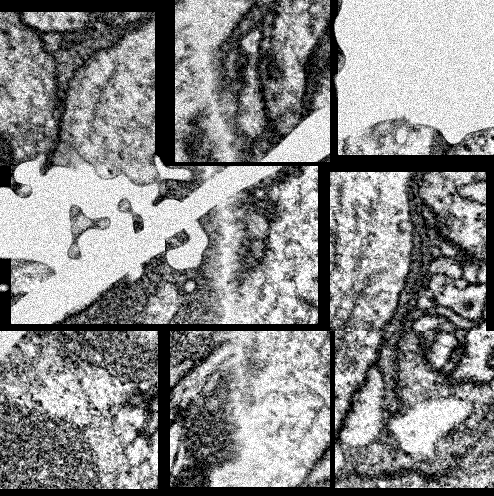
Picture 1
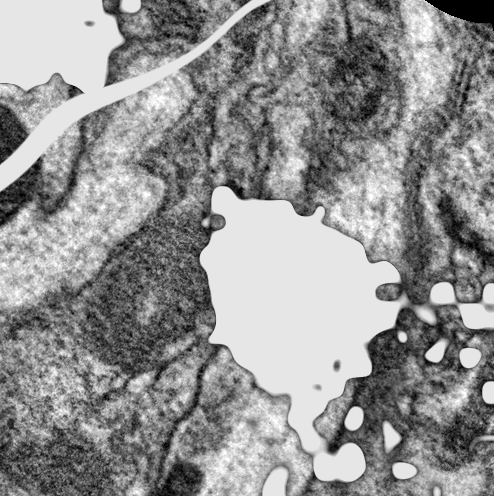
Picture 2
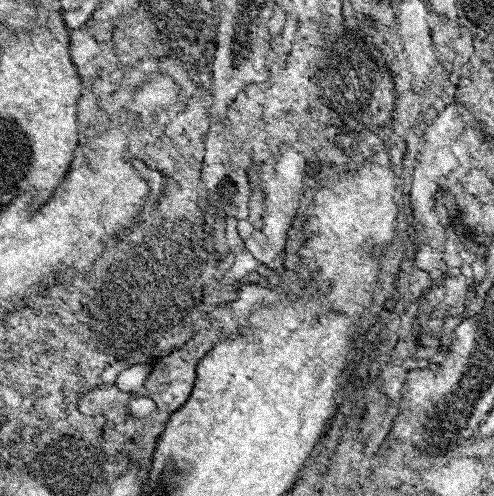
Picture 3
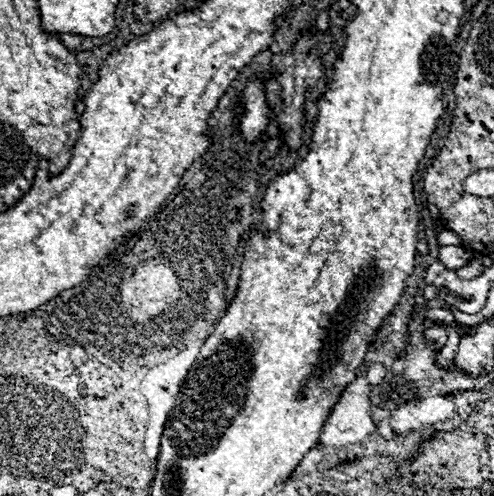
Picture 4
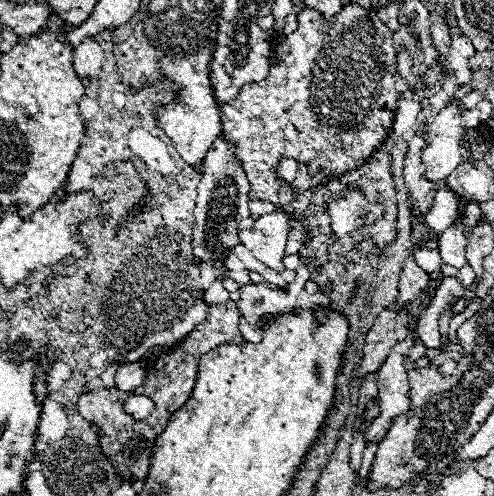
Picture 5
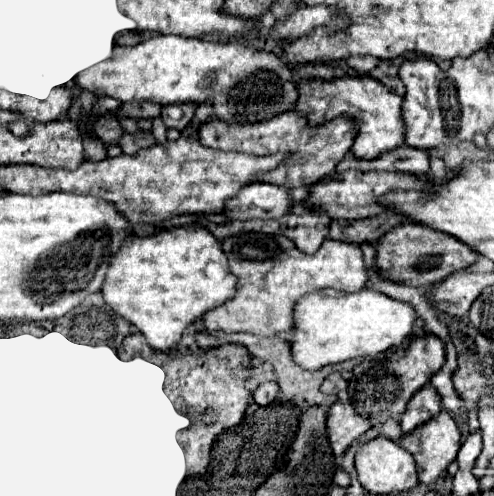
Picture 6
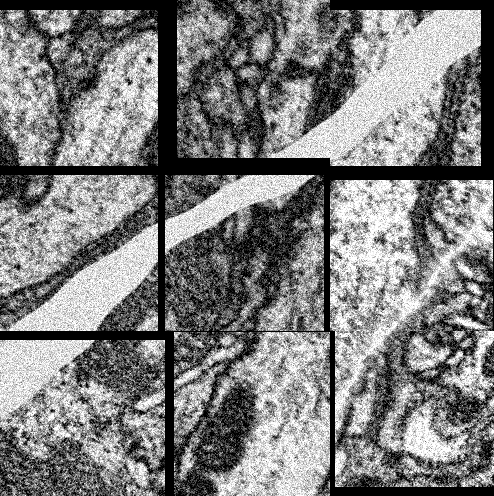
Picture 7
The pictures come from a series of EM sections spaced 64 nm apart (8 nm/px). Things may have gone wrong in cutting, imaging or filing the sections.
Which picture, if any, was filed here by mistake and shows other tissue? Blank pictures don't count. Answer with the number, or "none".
6

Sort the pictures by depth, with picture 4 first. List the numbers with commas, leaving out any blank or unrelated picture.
4, 1, 7, 2, 3, 5

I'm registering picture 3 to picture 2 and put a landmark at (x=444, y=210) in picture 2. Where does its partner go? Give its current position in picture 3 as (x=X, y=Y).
(x=439, y=203)

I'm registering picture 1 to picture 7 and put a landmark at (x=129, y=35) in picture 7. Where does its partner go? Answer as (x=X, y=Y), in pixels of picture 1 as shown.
(x=135, y=39)

